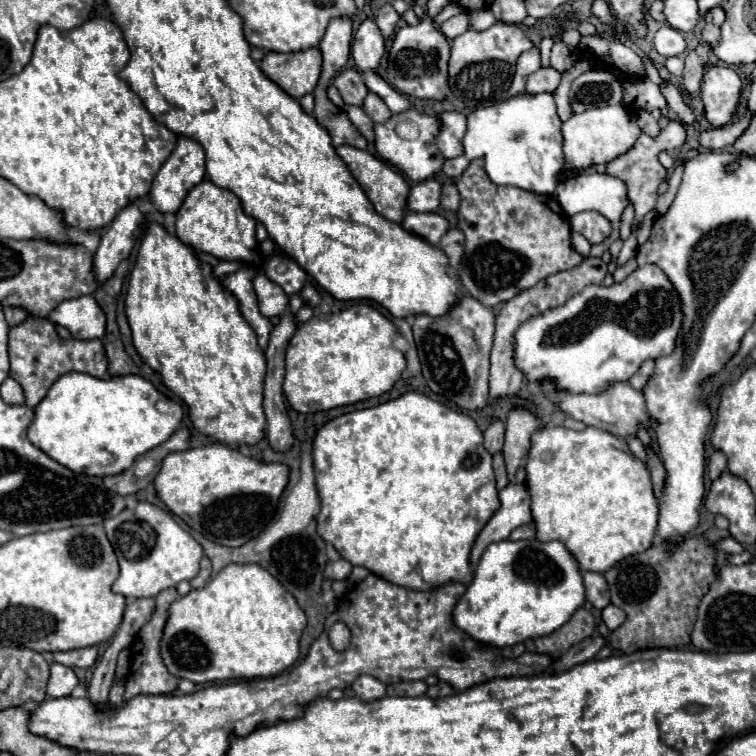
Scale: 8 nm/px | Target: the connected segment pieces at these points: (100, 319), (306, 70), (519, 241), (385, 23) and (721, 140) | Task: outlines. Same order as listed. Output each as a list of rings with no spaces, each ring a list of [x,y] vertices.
[[[78,297],[78,299],[68,299],[48,315],[52,323],[66,327],[74,339],[90,341],[90,339],[100,339],[104,335],[106,327],[106,317],[100,311],[98,303],[94,297]]]
[[[306,49],[298,53],[272,51],[266,53],[266,57],[260,61],[260,69],[290,97],[302,99],[314,91],[322,69],[322,59],[318,49]]]
[[[474,159],[456,183],[462,203],[458,209],[458,227],[466,235],[466,251],[460,263],[460,279],[466,293],[484,303],[496,307],[510,301],[518,293],[534,287],[538,281],[578,267],[590,257],[602,257],[610,243],[618,237],[618,225],[612,235],[590,249],[590,255],[580,255],[570,243],[568,215],[556,203],[552,195],[538,195],[518,187],[494,185],[480,159]]]
[[[382,5],[380,7],[380,11],[376,15],[376,25],[378,25],[380,33],[384,35],[384,39],[394,35],[394,29],[396,29],[398,21],[400,21],[400,15],[394,11],[392,5]]]
[[[746,111],[734,123],[726,123],[722,127],[712,127],[708,131],[702,131],[702,137],[700,137],[702,147],[704,149],[722,149],[722,147],[732,145],[746,131],[750,117],[752,117],[752,113]]]

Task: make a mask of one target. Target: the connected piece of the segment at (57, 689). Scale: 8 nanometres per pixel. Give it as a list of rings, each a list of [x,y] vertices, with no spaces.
[[[60,663],[50,665],[50,679],[46,689],[48,697],[68,697],[76,685],[78,685],[78,679],[70,667]]]

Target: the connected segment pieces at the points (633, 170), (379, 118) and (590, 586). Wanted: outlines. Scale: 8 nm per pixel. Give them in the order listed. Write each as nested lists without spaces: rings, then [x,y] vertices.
[[[670,123],[666,129],[660,131],[660,135],[654,138],[642,131],[636,145],[626,155],[620,155],[614,161],[610,161],[606,167],[606,175],[612,175],[612,177],[618,177],[620,181],[624,181],[626,191],[628,191],[628,201],[634,205],[634,211],[636,211],[636,223],[640,223],[646,213],[656,209],[658,185],[667,179],[668,172],[660,164],[658,153],[660,151],[674,151],[674,149],[680,149],[680,145],[682,145],[682,143],[678,143],[678,139],[682,141],[682,135],[678,135],[676,133],[678,129],[674,129],[674,127],[680,127],[680,125]]]
[[[368,93],[368,97],[364,99],[362,109],[368,113],[368,117],[374,123],[386,123],[392,117],[392,111],[386,107],[386,103],[376,93]]]
[[[582,573],[582,579],[584,579],[584,589],[586,589],[586,599],[596,609],[604,609],[610,603],[606,579],[600,573]]]

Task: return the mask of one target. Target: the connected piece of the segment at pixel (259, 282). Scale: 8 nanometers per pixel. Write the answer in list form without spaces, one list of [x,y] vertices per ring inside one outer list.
[[[262,271],[254,279],[254,291],[258,297],[258,307],[264,317],[278,317],[288,307],[288,295],[278,283],[272,283]]]

